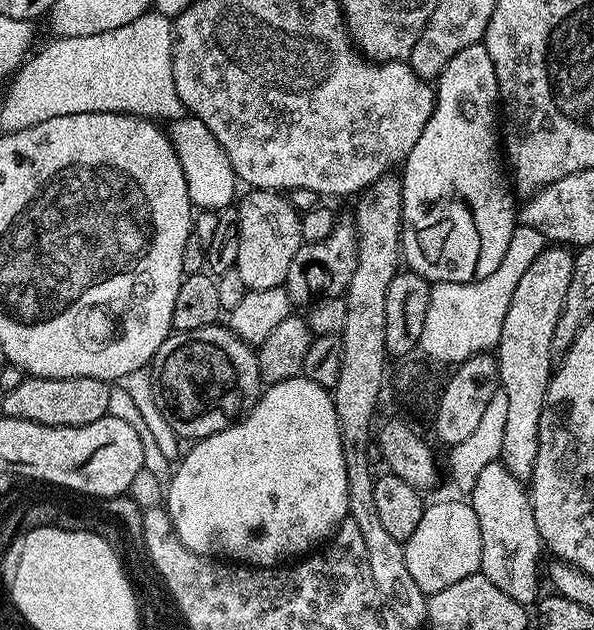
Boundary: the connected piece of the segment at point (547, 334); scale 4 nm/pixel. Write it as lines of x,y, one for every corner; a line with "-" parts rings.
547,247
530,264
513,298
506,310
505,322
502,323
501,339
494,348
498,389
506,399
506,427
502,430
502,451
498,460
510,472
525,483
531,482
534,463
538,459
538,419
542,415
542,403
546,399
548,380
554,372
554,354
552,343
554,327
558,327
558,315
562,315
562,303
566,303
566,291
570,287
570,279
576,262
573,250
568,247

